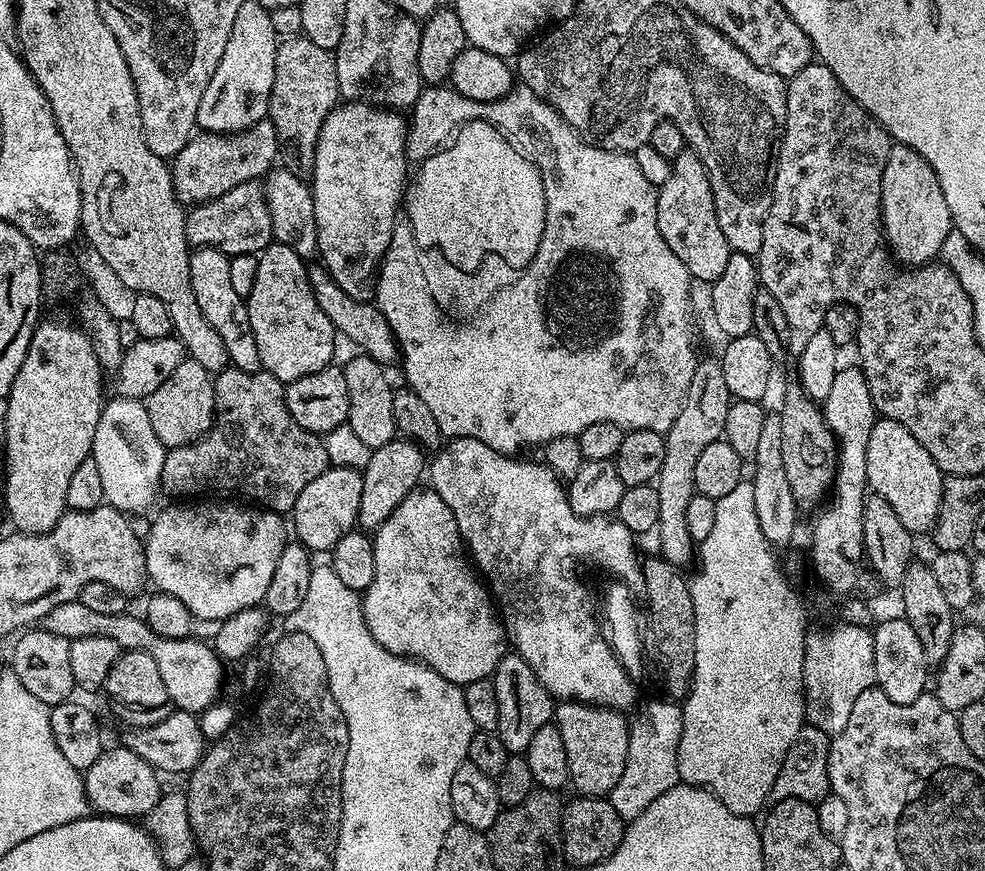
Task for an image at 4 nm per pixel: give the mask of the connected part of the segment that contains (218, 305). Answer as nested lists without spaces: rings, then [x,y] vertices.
[[[198,248],[189,255],[190,286],[194,286],[194,299],[202,309],[206,322],[222,337],[226,346],[229,365],[247,372],[261,371],[258,358],[258,342],[254,342],[254,330],[250,326],[250,314],[245,297],[233,289],[230,279],[230,257],[219,248]]]

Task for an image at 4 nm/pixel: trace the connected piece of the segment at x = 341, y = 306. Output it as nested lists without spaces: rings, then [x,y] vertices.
[[[320,262],[308,264],[308,281],[314,290],[314,298],[318,302],[318,306],[322,306],[322,314],[326,314],[326,318],[330,318],[330,322],[343,339],[345,336],[350,343],[357,344],[360,347],[357,349],[363,355],[374,358],[379,364],[391,366],[395,360],[397,363],[396,335],[390,328],[390,322],[386,322],[384,315],[376,309],[375,303],[358,300],[355,296],[346,294],[346,290],[342,290],[340,284],[334,282],[328,269]]]

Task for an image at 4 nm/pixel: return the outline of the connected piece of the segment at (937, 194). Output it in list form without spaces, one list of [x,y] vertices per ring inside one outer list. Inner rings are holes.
[[[893,143],[886,158],[886,170],[882,170],[880,215],[884,218],[884,239],[887,247],[893,257],[904,266],[919,266],[935,261],[942,250],[942,242],[946,242],[946,234],[954,231],[950,206],[946,206],[946,194],[938,182],[938,174],[925,156],[905,144]]]

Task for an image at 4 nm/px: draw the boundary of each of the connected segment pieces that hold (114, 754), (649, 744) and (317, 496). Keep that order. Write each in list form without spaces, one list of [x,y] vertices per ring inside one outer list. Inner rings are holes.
[[[127,746],[109,747],[98,758],[98,762],[94,762],[94,766],[87,768],[83,778],[89,805],[97,813],[113,818],[147,817],[162,795],[161,777],[156,769],[151,768],[142,758],[138,758],[138,754],[134,754]]]
[[[672,700],[654,702],[646,710],[646,720],[640,726],[633,725],[627,744],[626,768],[618,785],[608,799],[625,822],[633,820],[645,812],[650,802],[660,797],[666,790],[679,783],[677,774],[678,744],[682,738],[683,707]]]
[[[330,466],[314,482],[308,483],[306,490],[298,494],[290,513],[290,528],[296,531],[295,539],[309,552],[327,553],[336,545],[338,538],[357,527],[362,502],[363,475],[355,468]]]

